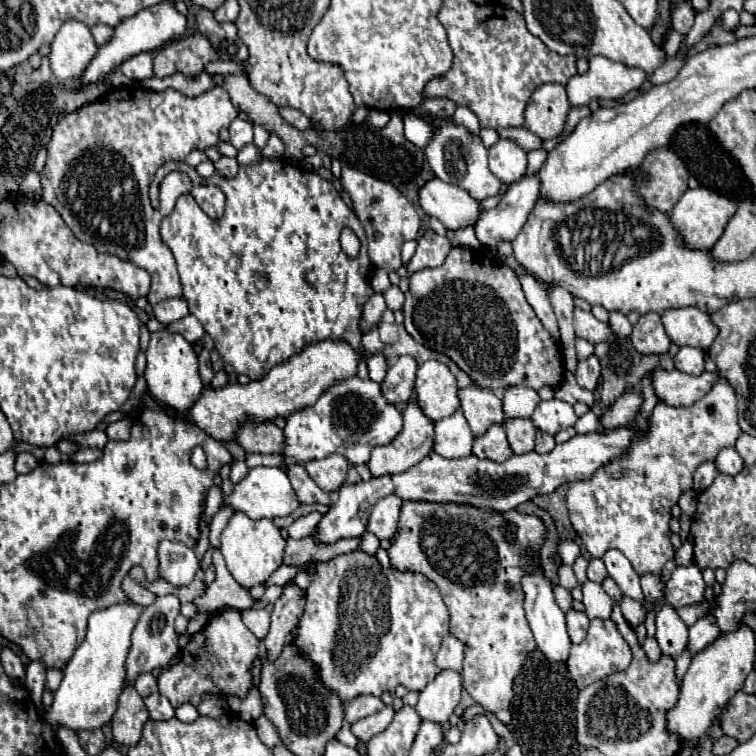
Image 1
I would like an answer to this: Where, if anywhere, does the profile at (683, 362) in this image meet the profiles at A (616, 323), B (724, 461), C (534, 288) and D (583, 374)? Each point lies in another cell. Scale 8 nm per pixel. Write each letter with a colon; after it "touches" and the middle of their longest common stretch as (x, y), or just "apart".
A: apart
B: apart
C: apart
D: apart

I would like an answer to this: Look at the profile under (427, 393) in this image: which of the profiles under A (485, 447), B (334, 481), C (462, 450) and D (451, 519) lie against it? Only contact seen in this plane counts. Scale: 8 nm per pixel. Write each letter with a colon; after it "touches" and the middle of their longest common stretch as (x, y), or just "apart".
A: apart
B: apart
C: touches (446, 416)
D: apart

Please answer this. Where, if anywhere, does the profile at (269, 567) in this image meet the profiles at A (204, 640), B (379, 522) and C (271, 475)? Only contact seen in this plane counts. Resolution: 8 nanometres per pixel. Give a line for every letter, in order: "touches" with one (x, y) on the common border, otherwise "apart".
A: apart
B: apart
C: touches (250, 518)

